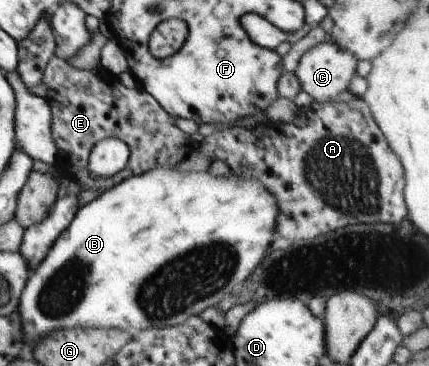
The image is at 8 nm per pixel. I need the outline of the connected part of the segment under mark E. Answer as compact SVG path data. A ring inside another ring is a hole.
M53 55L45 67L42 81L47 86L45 99L52 110L52 137L58 148L56 166L63 177L76 181L82 190L107 192L126 178L149 170L177 168L196 149L193 138L177 127L175 118L167 114L151 94L138 86L127 88L117 75L101 66L79 70ZM108 138L118 138L127 144L129 162L111 178L93 178L88 163L91 149Z

